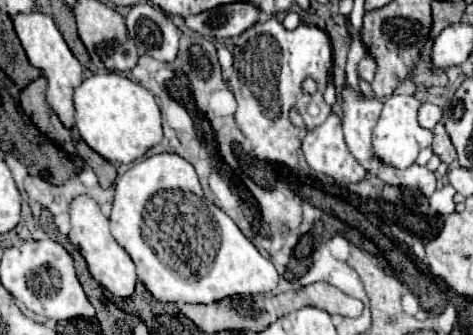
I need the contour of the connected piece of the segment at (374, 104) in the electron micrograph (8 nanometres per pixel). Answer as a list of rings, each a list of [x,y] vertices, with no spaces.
[[[350,87],[344,89],[344,139],[354,155],[354,159],[370,171],[370,149],[372,149],[372,129],[380,117],[382,101],[380,99],[358,99]]]

